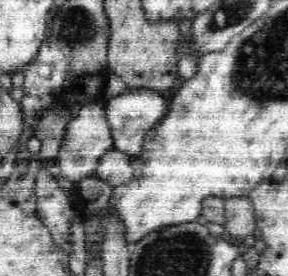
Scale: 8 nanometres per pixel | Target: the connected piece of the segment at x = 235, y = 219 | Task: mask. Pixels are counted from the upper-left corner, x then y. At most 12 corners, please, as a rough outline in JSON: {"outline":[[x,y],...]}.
{"outline":[[249,197],[226,198],[225,230],[245,238],[257,228]]}

